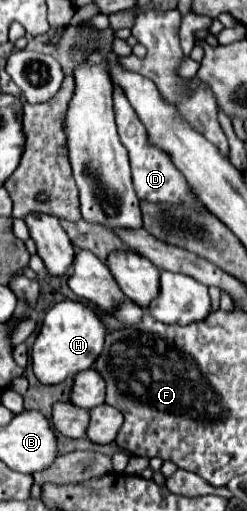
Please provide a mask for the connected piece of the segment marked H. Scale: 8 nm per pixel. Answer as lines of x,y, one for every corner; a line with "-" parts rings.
71,299
53,305
47,311
43,327
31,349
31,365
35,375
39,377
41,383
55,385
55,383
63,383
67,377
73,377
83,369
93,367
93,363
103,351
105,335
107,329
101,323
101,315
95,307

